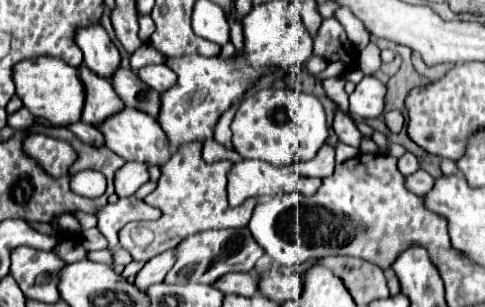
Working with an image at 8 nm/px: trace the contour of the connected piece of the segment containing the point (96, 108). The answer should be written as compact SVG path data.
M85 65L79 69L79 75L81 75L81 81L85 83L85 93L87 93L83 117L81 117L83 123L93 127L101 125L105 119L109 119L109 115L117 115L117 111L125 107L125 103L113 91L113 85L107 79L97 77Z

